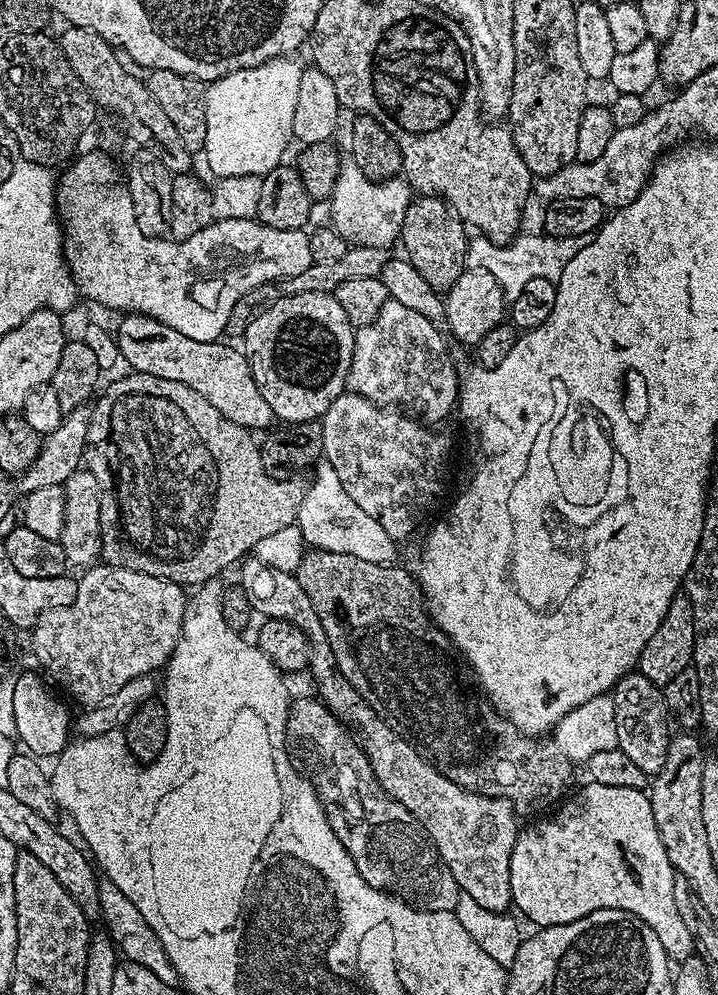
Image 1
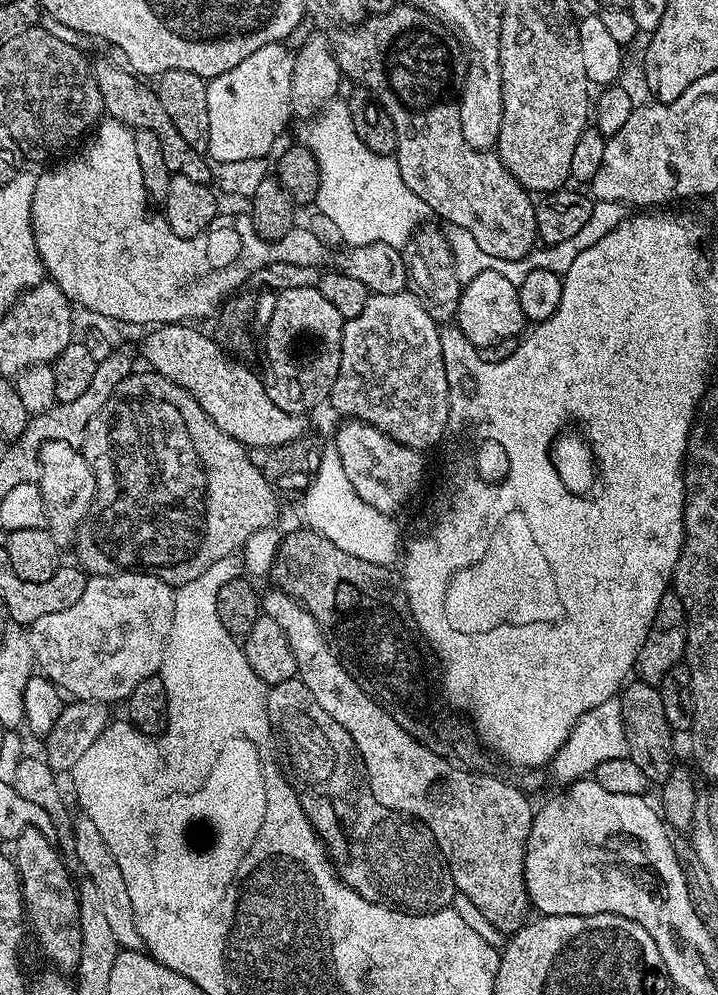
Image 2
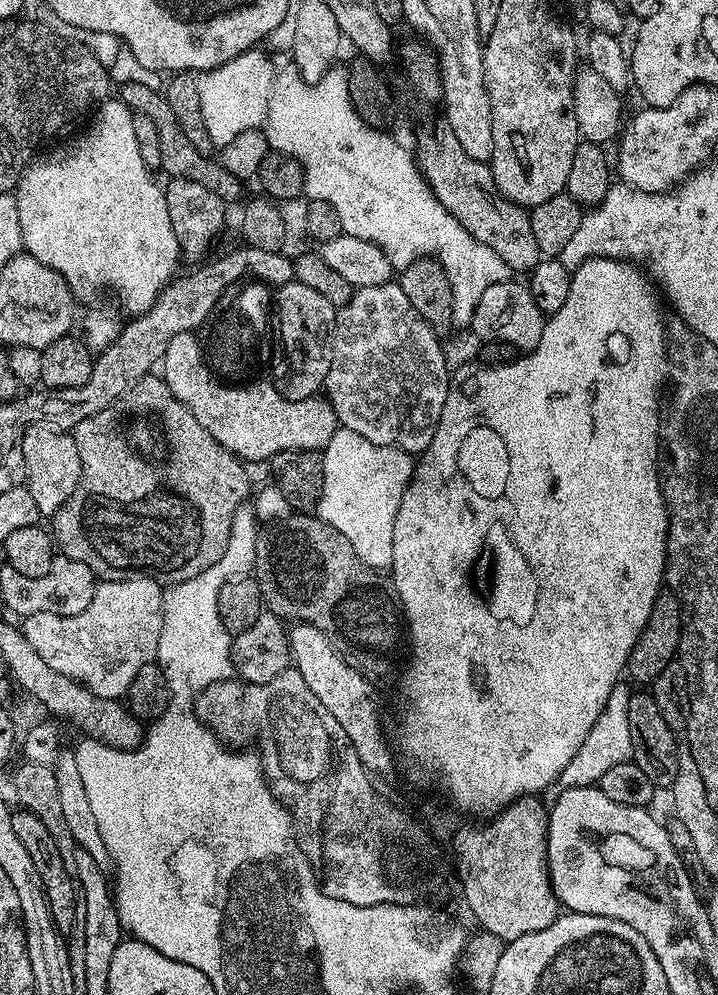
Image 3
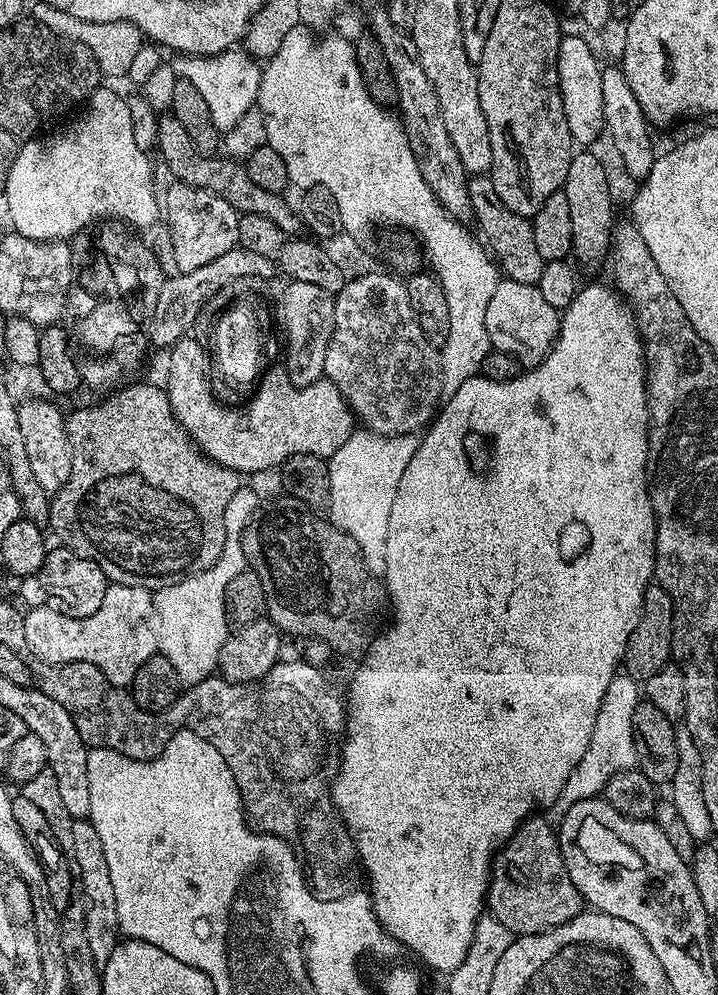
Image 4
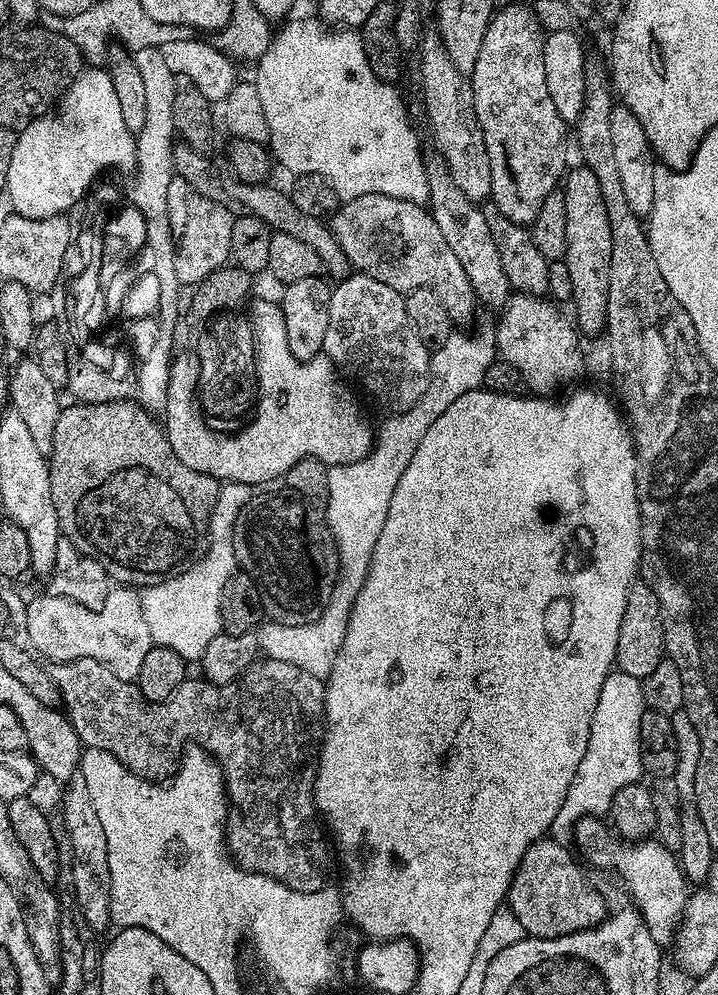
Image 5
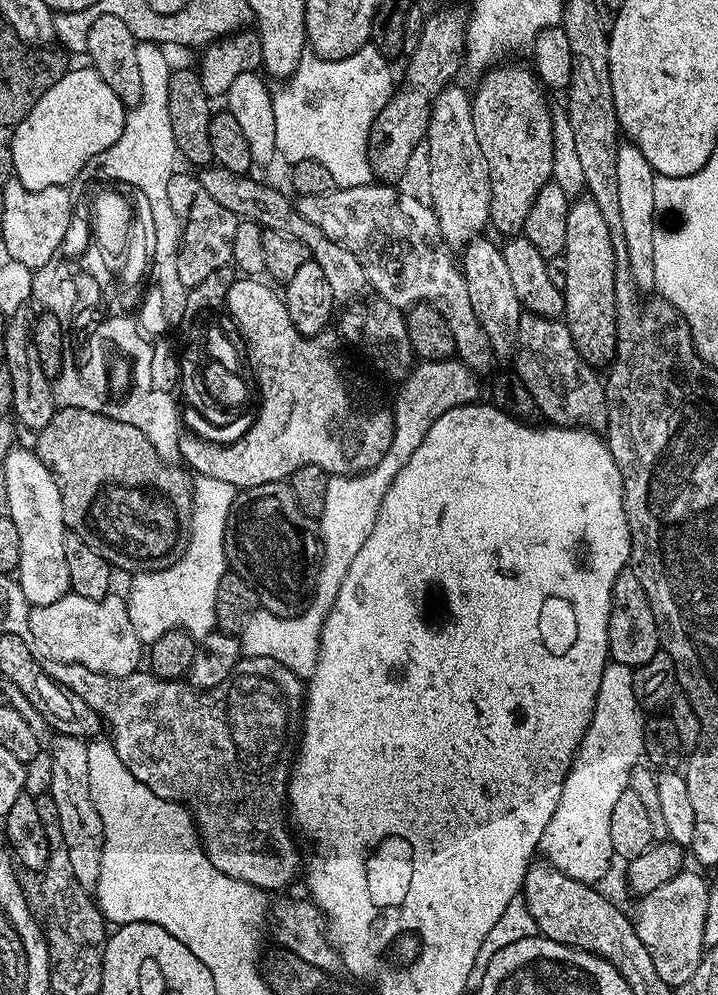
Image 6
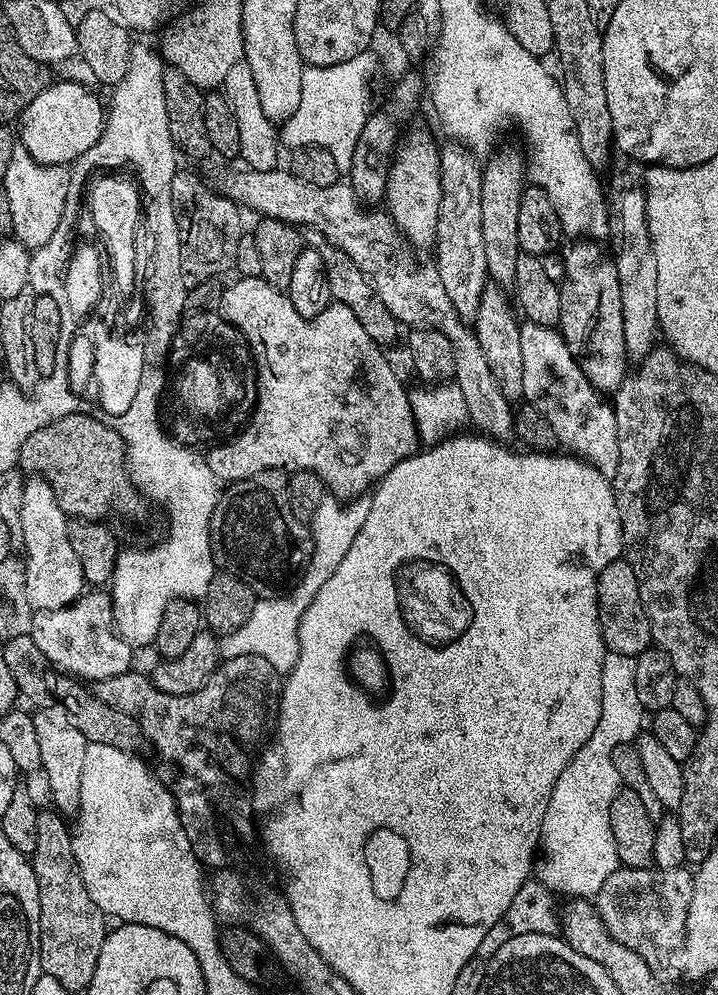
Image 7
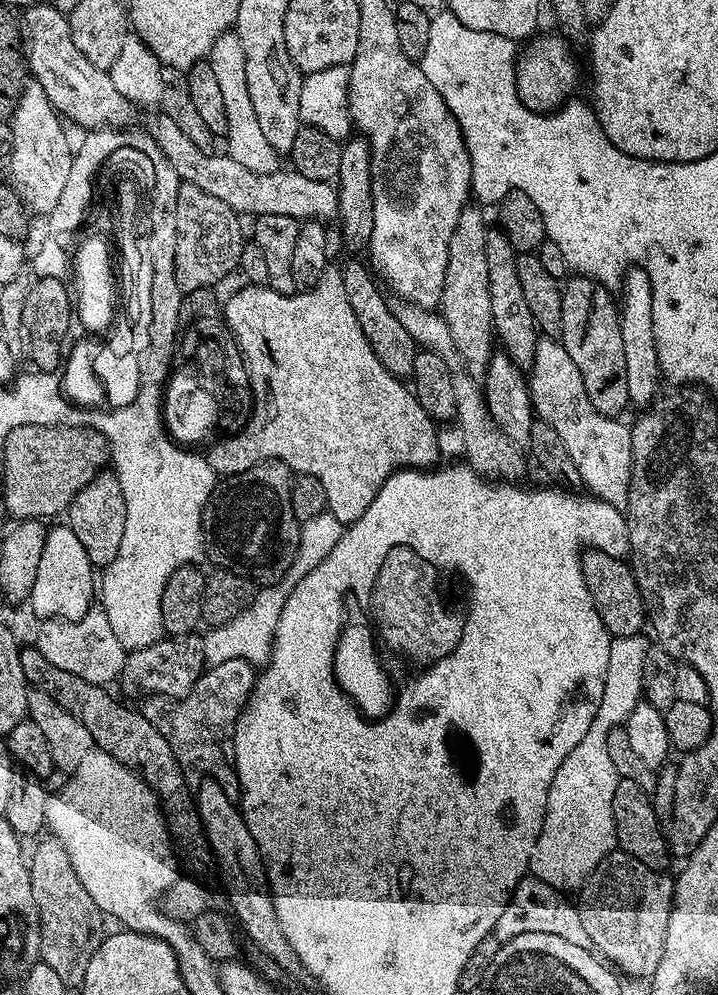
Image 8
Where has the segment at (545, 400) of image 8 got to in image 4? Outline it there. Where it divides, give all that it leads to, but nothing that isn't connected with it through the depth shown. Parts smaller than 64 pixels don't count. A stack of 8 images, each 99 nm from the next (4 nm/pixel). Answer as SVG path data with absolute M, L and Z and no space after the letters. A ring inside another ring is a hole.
M501 279L490 302L486 302L486 334L489 345L497 352L510 354L521 369L535 368L552 349L560 329L561 313L542 298L537 285Z

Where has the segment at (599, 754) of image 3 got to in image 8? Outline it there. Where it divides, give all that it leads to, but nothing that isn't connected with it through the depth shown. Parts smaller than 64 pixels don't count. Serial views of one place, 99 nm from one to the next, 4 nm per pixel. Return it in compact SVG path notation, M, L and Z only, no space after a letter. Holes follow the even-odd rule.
M644 634L613 639L598 714L594 714L586 738L570 750L566 762L558 766L550 784L542 830L532 851L530 872L556 889L583 888L591 872L617 847L612 803L618 777L614 762L610 762L610 754L606 754L606 738L610 730L624 725L634 706L641 703L642 662L646 662L650 647L647 639L649 637Z

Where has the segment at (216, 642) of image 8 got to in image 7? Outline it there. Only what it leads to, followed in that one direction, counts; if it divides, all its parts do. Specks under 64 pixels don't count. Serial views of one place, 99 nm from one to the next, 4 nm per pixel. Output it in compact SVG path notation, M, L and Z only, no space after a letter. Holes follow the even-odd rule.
M325 495L322 506L318 506L310 522L312 557L308 569L301 576L300 582L293 584L287 594L257 599L254 610L250 610L250 618L246 618L246 622L242 622L242 626L238 626L234 634L220 640L220 654L224 660L238 658L242 654L258 654L258 658L266 658L266 662L270 662L270 666L274 666L278 673L287 674L294 670L300 653L298 626L302 614L306 614L318 590L326 586L334 570L338 570L342 558L346 558L350 546L354 546L354 538L358 538L358 530L362 530L362 522L366 522L366 514L370 514L371 505L371 499L357 498L342 506L335 495Z

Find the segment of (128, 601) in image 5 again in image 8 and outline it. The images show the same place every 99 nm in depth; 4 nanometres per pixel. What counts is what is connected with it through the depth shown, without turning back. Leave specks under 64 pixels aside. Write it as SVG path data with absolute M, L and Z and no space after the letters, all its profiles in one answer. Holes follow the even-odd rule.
M94 606L82 618L77 620L41 619L37 626L34 646L50 662L50 666L59 666L70 674L82 678L85 682L108 686L119 681L124 665L126 649L118 642L114 630L110 627L110 618L106 618L103 608Z

